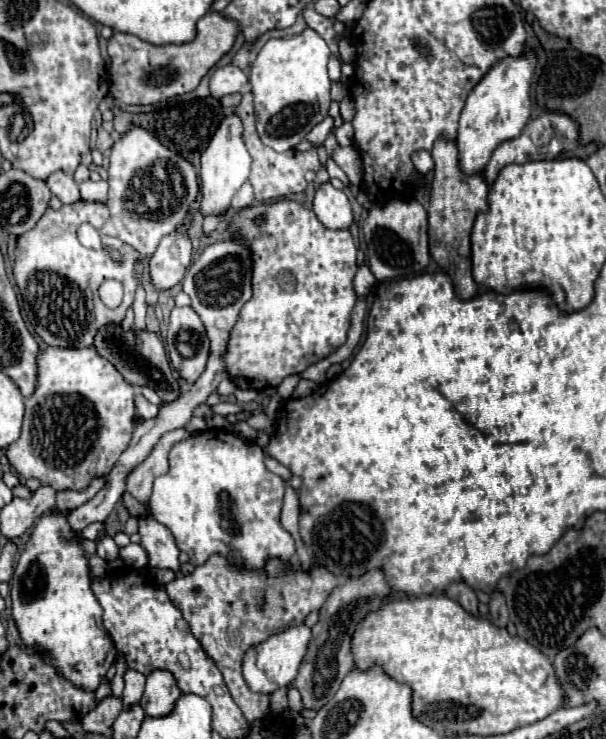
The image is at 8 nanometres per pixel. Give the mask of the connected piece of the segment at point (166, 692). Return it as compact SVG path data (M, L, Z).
M153 671L147 675L145 693L141 707L147 717L165 717L173 711L175 701L181 697L181 691L175 687L175 679L169 671Z

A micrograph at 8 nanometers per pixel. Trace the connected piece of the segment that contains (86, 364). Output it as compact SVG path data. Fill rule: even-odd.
M47 347L37 357L37 385L25 399L21 437L7 449L11 467L55 491L83 491L93 477L105 477L127 449L137 423L133 395L135 389L93 347Z

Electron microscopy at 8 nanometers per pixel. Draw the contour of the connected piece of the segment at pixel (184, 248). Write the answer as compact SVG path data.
M183 233L165 237L149 259L151 283L157 291L167 291L181 283L185 269L191 263L191 241Z

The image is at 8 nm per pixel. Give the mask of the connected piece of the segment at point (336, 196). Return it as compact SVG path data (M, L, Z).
M323 183L317 189L313 211L327 229L349 229L353 223L353 211L347 195L335 189L331 183Z

